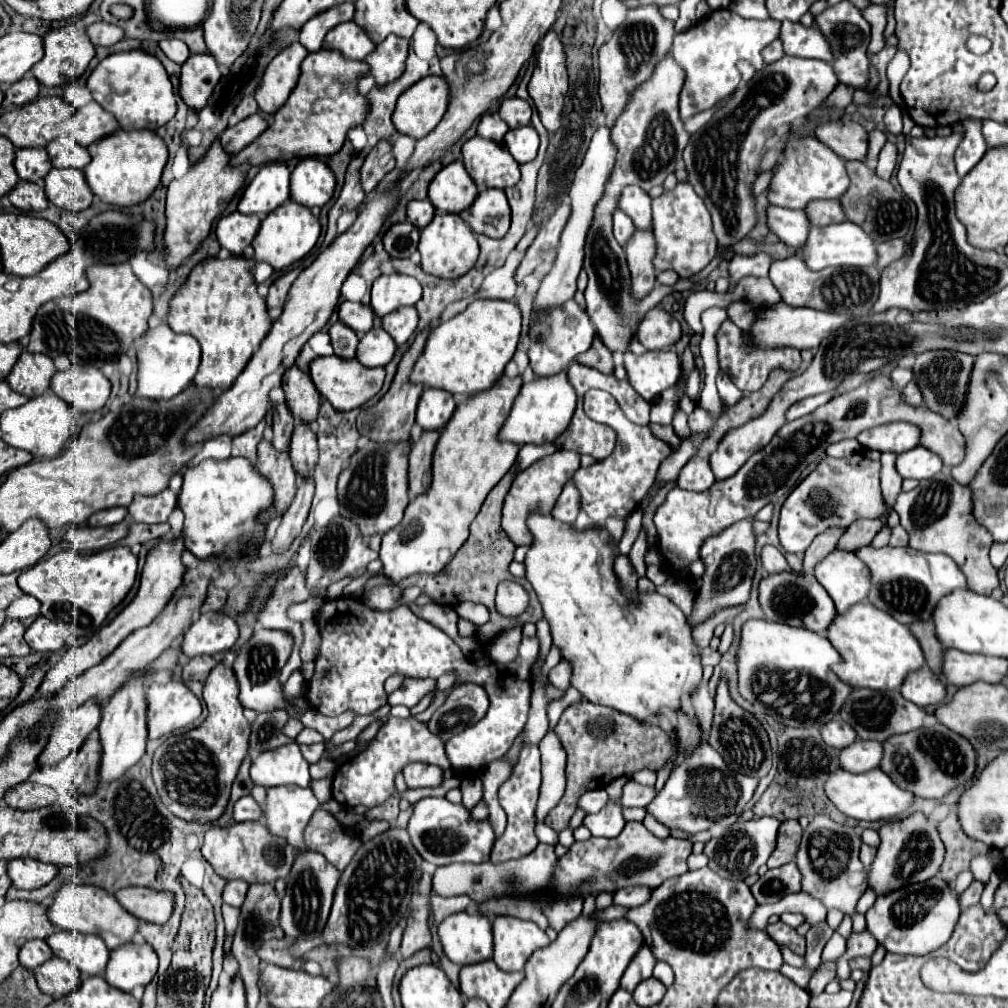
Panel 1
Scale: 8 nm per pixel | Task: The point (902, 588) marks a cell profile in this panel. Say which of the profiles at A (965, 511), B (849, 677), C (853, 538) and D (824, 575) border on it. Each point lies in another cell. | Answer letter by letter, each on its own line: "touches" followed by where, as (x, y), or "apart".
A: touches (946, 555)
B: touches (887, 612)
C: touches (862, 546)
D: touches (868, 569)

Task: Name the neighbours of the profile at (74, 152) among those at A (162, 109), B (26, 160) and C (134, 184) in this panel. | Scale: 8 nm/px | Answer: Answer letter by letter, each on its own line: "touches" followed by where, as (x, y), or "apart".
A: apart
B: touches (48, 157)
C: touches (90, 158)

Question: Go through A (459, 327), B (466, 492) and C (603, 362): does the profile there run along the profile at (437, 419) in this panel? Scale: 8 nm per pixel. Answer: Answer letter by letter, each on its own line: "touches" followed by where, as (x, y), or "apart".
A: touches (439, 388)
B: touches (449, 419)
C: apart

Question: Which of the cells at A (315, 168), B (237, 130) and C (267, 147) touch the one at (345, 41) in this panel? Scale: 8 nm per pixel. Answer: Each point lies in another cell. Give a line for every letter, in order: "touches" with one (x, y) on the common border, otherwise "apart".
A: apart
B: apart
C: touches (342, 54)

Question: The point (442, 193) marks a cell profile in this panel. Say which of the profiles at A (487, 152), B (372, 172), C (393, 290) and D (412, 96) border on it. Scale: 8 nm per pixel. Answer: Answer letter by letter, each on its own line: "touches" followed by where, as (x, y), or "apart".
A: touches (469, 175)
B: apart
C: apart
D: apart

